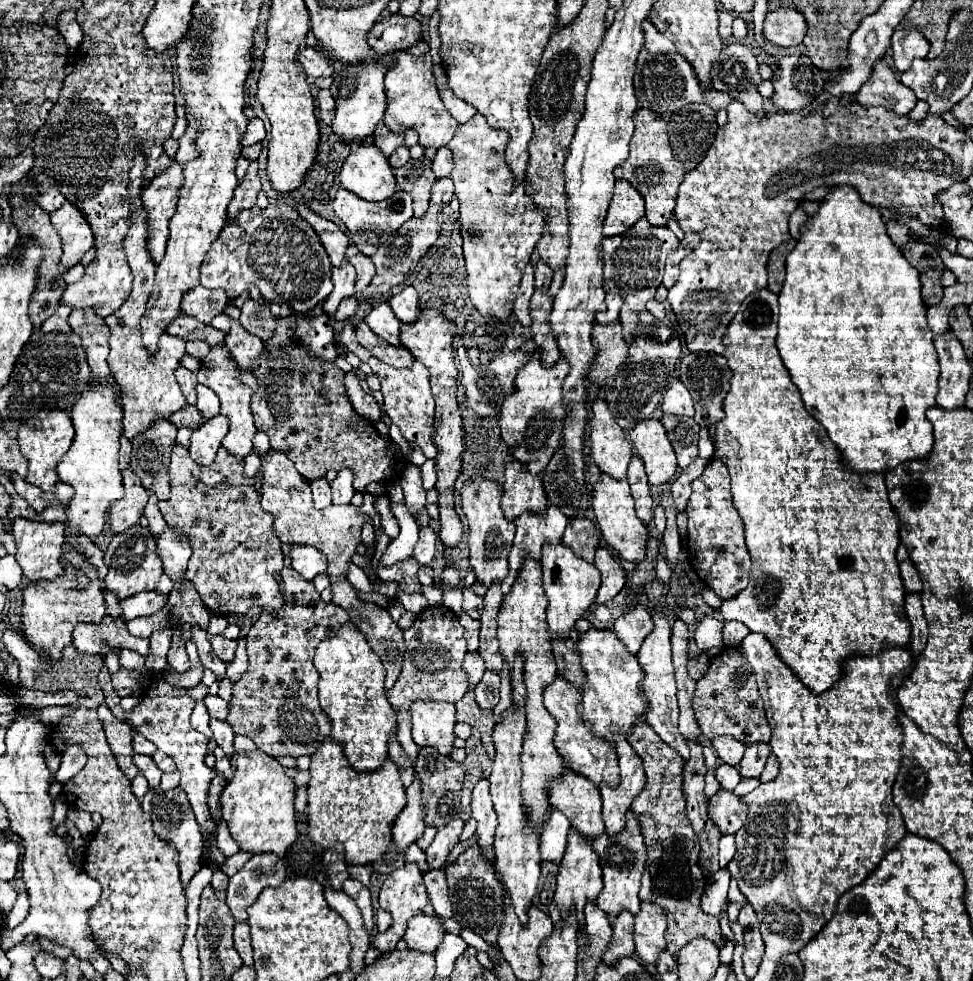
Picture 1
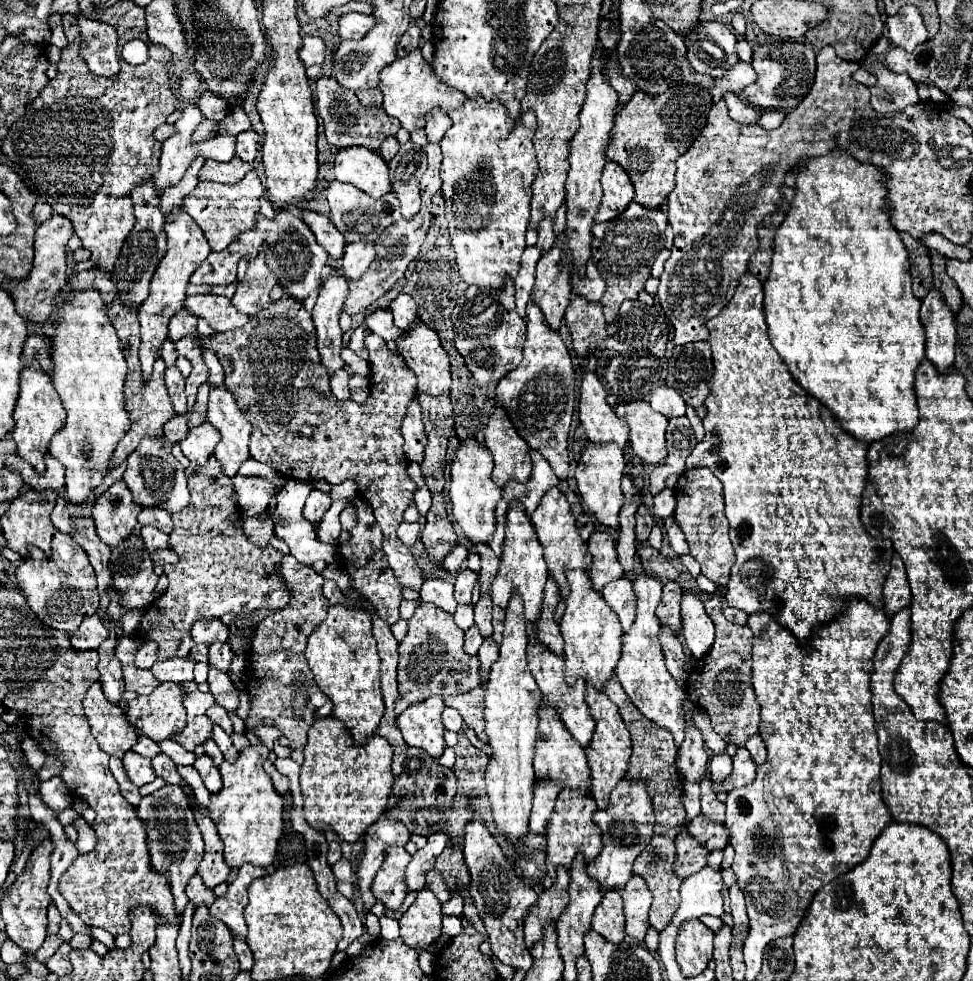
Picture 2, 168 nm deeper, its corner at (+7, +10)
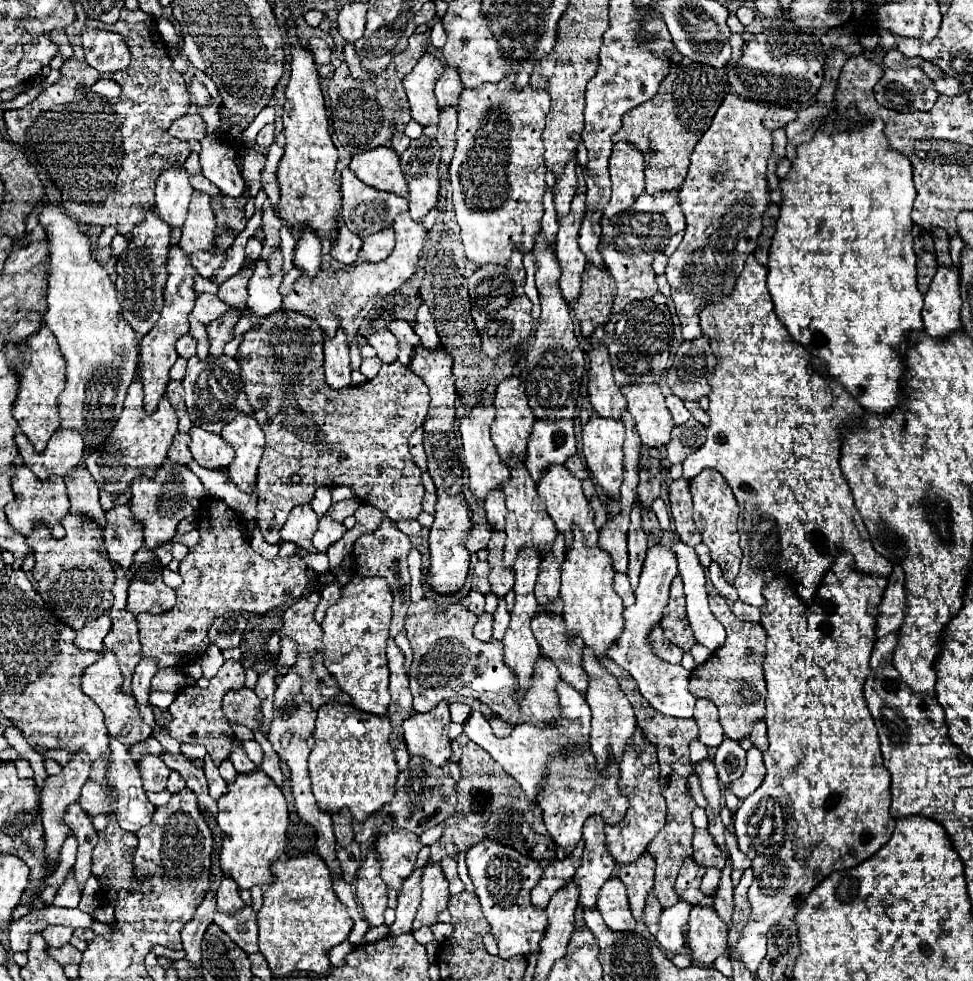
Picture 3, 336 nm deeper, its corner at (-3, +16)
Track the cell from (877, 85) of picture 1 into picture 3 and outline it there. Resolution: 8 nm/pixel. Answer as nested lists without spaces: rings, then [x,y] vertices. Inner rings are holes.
[[[912,66],[904,70],[886,68],[880,82],[874,86],[874,96],[884,108],[914,112],[930,110],[940,94],[934,90],[932,80],[918,66]]]

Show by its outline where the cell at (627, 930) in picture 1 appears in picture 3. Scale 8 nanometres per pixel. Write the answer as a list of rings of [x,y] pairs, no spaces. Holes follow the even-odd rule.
[[[614,876],[614,880],[608,880],[602,886],[596,908],[602,914],[608,928],[618,930],[618,932],[636,928],[636,920],[630,914],[630,906],[628,906],[626,886],[616,876]]]

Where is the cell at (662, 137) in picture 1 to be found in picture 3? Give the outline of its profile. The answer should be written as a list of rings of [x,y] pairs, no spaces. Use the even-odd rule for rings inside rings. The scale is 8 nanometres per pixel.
[[[680,64],[670,68],[658,92],[648,102],[632,108],[622,118],[622,128],[614,134],[614,142],[634,144],[644,156],[646,192],[672,192],[682,186],[688,172],[690,152],[712,124],[714,112],[726,96],[726,78],[722,70],[706,64]]]

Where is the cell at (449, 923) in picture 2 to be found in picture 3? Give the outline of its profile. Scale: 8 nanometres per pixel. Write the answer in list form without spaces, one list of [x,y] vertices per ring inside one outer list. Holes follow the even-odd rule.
[[[438,922],[438,924],[434,924],[432,928],[430,928],[432,932],[434,932],[434,936],[436,936],[436,940],[440,940],[440,942],[444,942],[450,934],[452,934],[452,930],[454,930],[454,926],[448,922],[448,924],[444,924],[444,922]]]

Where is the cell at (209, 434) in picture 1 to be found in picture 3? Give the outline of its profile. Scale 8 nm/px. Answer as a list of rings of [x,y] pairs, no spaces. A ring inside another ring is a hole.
[[[202,428],[190,430],[190,452],[194,460],[204,468],[226,468],[234,458],[234,448],[222,440],[220,434],[206,432]]]

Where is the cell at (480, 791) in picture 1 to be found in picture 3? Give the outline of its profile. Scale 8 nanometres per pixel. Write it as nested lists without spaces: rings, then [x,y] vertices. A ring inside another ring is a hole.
[[[482,840],[466,852],[468,874],[476,886],[476,896],[482,904],[482,912],[492,928],[492,936],[498,942],[500,956],[526,956],[540,950],[538,942],[546,928],[546,914],[530,904],[530,892],[542,878],[542,868],[538,862],[522,856],[518,850]]]

